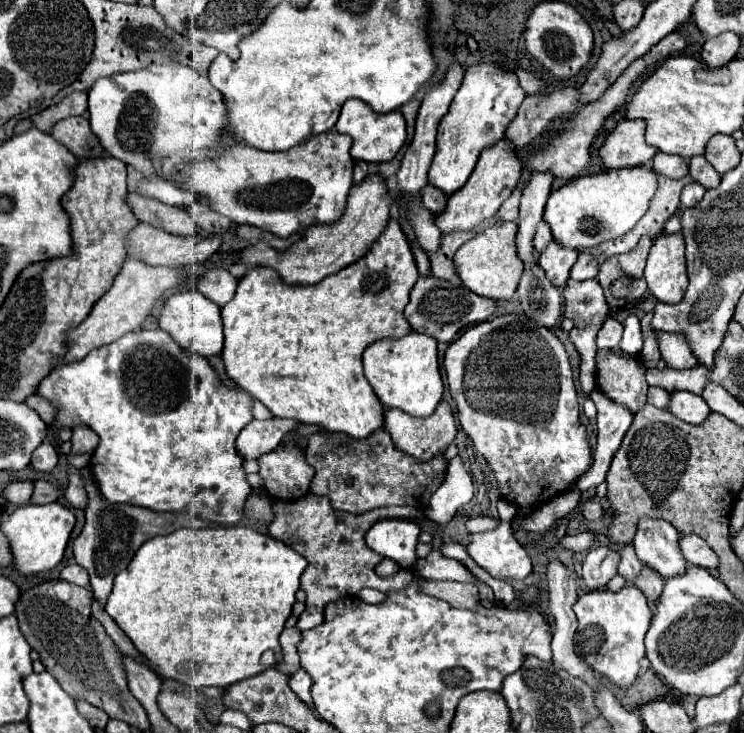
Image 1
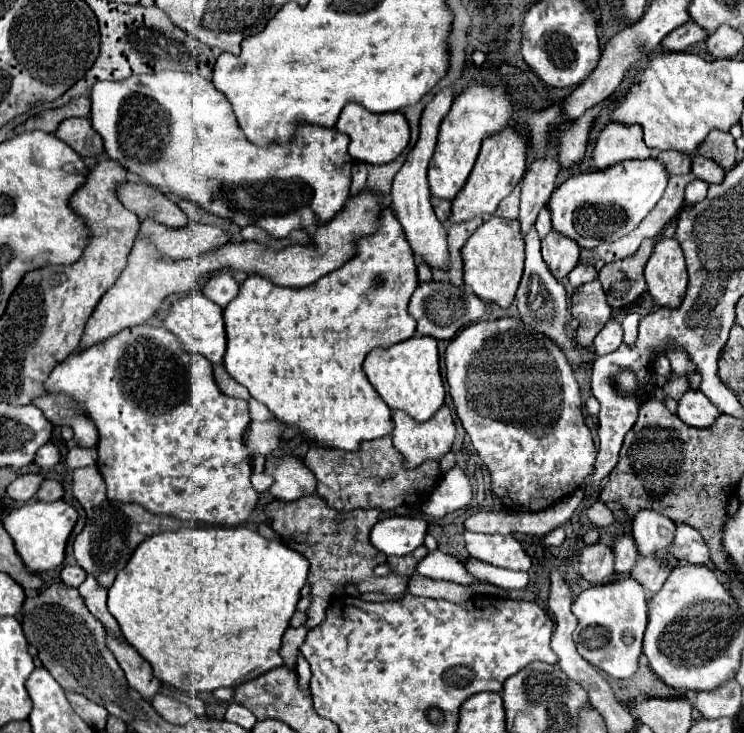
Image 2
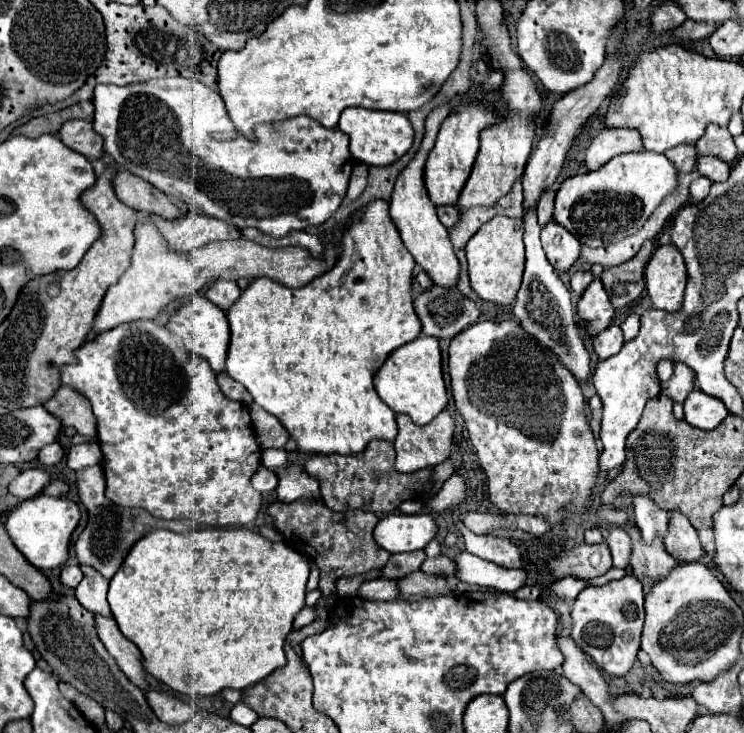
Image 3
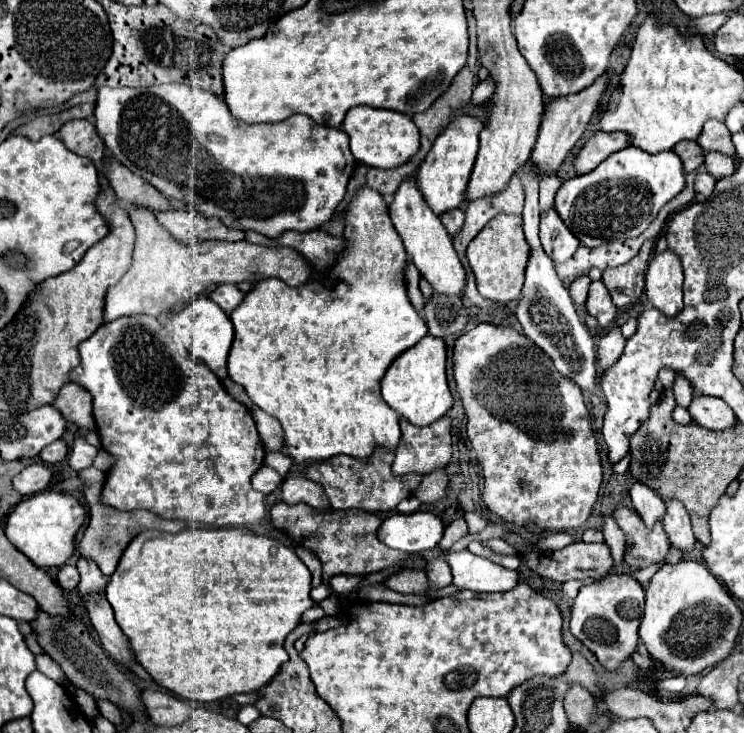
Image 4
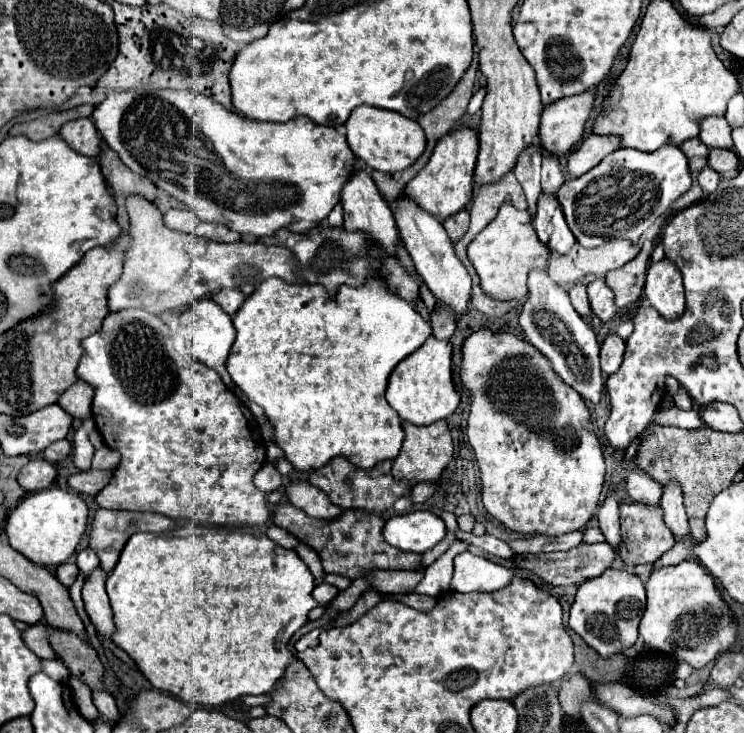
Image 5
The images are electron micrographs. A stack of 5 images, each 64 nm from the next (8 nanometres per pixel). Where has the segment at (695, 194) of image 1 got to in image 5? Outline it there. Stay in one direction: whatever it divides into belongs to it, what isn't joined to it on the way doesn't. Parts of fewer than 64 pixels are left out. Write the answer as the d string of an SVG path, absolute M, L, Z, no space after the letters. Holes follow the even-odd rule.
M704 166L702 172L700 172L700 176L698 176L698 184L704 190L704 194L712 194L716 190L718 182L720 182L720 176L714 170L710 170L708 166Z

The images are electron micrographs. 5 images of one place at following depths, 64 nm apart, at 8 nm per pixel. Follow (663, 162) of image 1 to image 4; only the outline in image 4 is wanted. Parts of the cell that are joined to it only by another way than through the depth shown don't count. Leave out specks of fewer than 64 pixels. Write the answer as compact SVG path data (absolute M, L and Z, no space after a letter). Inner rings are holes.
M680 142L678 146L672 148L672 152L682 160L684 172L694 172L700 168L704 152L700 146L696 146L696 142Z

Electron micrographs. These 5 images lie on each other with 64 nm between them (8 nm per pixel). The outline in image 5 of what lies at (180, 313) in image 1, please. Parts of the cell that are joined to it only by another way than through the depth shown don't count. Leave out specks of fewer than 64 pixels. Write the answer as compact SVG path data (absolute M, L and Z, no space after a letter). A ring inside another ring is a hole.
M202 298L178 316L178 324L180 324L180 334L186 340L190 356L194 356L196 360L206 364L208 368L216 370L220 374L222 382L230 388L232 382L230 382L230 374L226 374L226 358L228 358L228 352L230 352L234 336L236 336L236 330L232 326L232 318L214 300Z

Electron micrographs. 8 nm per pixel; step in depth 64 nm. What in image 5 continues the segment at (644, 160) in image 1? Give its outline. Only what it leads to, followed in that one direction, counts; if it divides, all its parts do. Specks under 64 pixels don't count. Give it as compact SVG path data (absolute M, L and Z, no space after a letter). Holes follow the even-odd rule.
M592 134L592 136L588 136L582 142L582 146L576 152L570 154L568 170L570 170L570 174L574 178L582 176L588 170L592 170L594 166L598 166L598 162L602 158L606 158L608 154L612 154L618 148L620 148L620 138L618 136L598 136L598 134Z

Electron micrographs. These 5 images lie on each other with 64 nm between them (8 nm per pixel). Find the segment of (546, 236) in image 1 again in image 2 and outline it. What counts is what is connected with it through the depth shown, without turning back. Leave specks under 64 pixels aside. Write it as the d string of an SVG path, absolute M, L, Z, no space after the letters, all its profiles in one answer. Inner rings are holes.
M542 208L540 216L538 216L538 220L536 220L536 232L538 232L540 240L546 238L546 236L552 232L552 226L550 226L550 212L548 212L548 208Z

